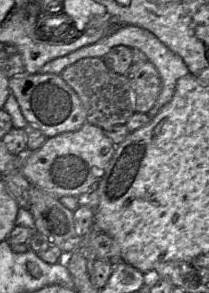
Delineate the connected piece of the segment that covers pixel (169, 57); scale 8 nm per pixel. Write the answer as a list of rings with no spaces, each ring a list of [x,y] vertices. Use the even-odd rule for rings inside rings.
[[[133,25],[121,26],[115,33],[100,39],[98,42],[81,47],[65,56],[55,58],[46,64],[44,64],[39,73],[53,73],[60,75],[61,72],[69,65],[77,62],[80,59],[88,57],[100,57],[105,56],[113,47],[124,45],[132,49],[137,48],[146,54],[148,60],[157,68],[161,81],[162,90],[153,106],[153,108],[147,113],[150,119],[154,118],[161,108],[166,105],[173,97],[177,81],[189,73],[189,69],[185,64],[181,56],[171,51],[164,43],[162,43],[153,33],[150,31]]]

